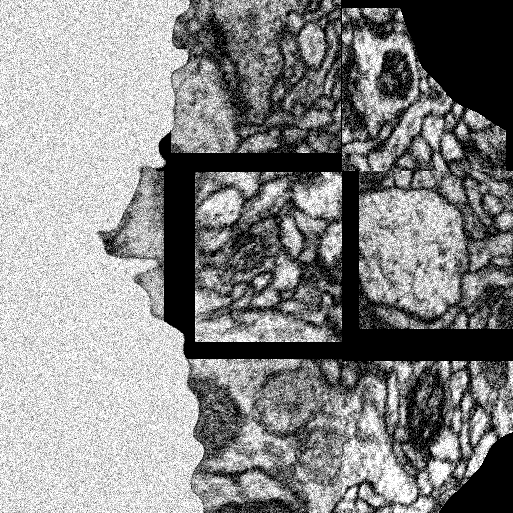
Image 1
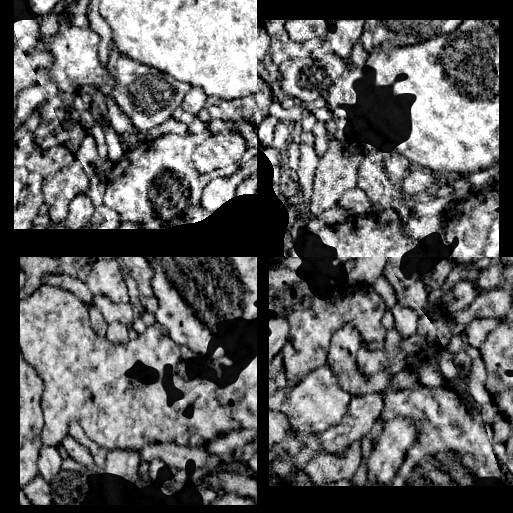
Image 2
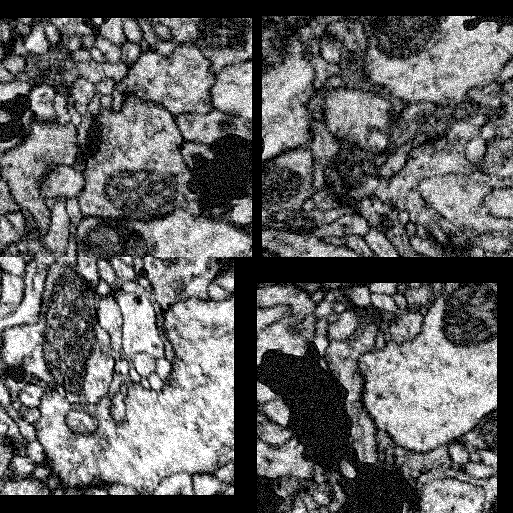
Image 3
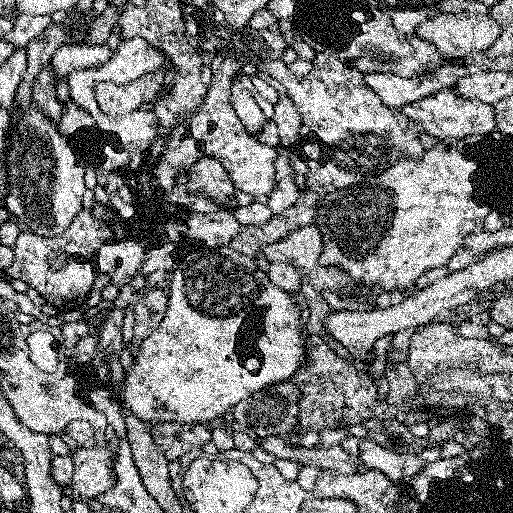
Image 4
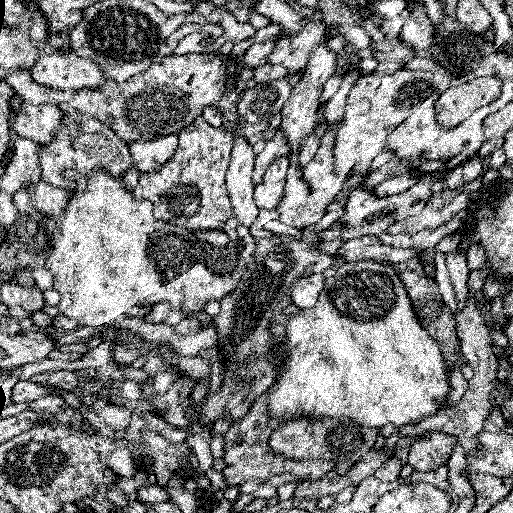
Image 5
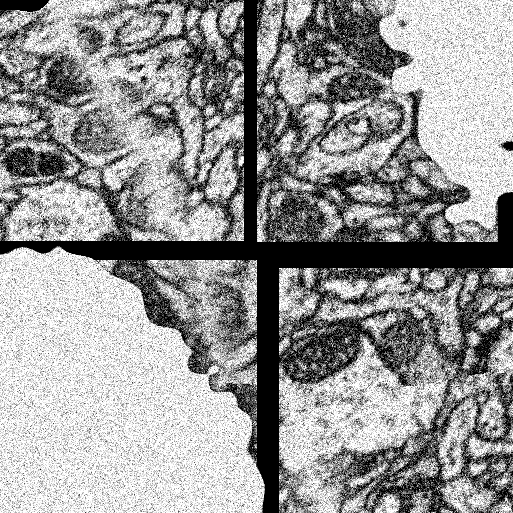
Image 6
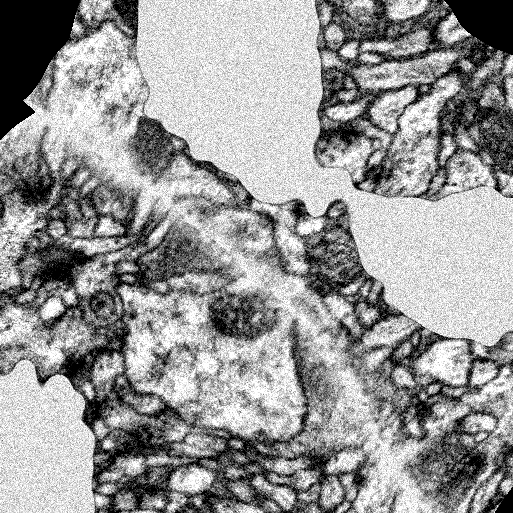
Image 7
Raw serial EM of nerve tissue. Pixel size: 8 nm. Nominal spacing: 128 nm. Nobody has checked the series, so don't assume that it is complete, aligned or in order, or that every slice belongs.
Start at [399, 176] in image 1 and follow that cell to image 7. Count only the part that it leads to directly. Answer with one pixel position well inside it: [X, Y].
[192, 480]

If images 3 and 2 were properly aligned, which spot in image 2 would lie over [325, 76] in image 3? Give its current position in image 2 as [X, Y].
[66, 18]

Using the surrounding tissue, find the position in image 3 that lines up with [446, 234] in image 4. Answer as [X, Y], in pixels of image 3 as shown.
[494, 50]

